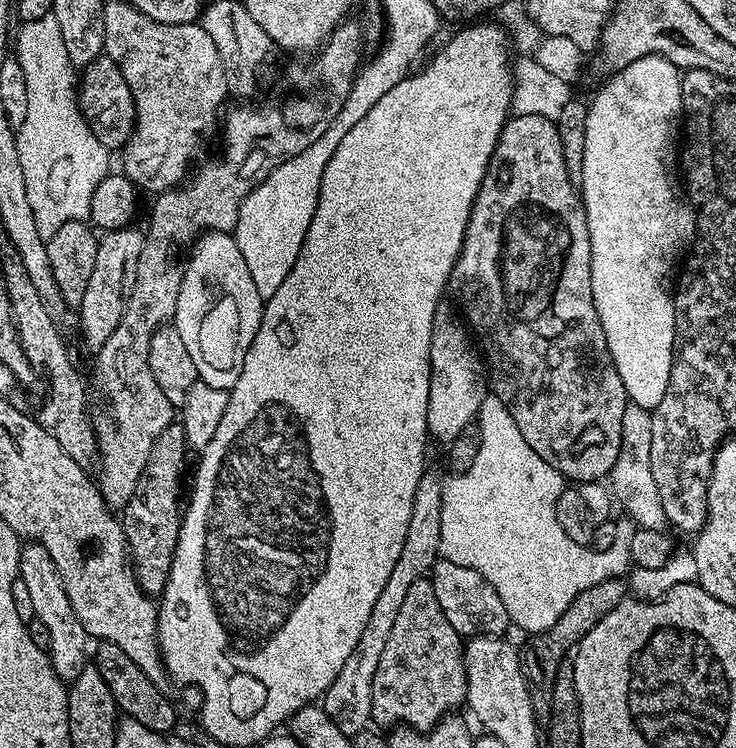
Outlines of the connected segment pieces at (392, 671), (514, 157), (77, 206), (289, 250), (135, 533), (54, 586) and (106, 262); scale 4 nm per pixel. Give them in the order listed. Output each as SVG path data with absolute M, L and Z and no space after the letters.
M431 579L415 580L406 590L394 630L390 630L378 670L374 670L372 720L427 732L449 714L463 709L468 699L468 679L460 638L461 633L447 621L435 598Z
M538 114L513 115L504 125L468 219L462 250L452 271L450 288L451 291L460 292L460 304L468 315L467 327L474 333L482 349L483 359L491 369L491 391L503 402L506 410L510 410L518 430L522 430L522 438L530 442L530 450L534 450L538 458L542 458L550 467L563 474L565 481L603 481L612 471L615 459L618 458L622 443L622 416L630 401L626 394L626 386L622 386L622 378L618 378L618 370L606 346L606 334L602 330L602 322L598 318L598 310L592 297L592 255L584 202L577 185L570 182L570 174L562 158L562 142L558 138L558 130L553 121L542 118Z
M52 14L46 15L40 20L26 20L19 25L20 33L15 33L14 55L17 62L22 66L22 74L26 78L26 122L18 125L16 132L16 145L18 154L22 162L22 168L28 172L28 152L42 152L42 170L38 178L28 178L23 176L26 185L26 196L30 203L32 216L36 220L36 229L42 238L53 236L68 221L83 220L89 217L89 208L93 198L94 190L97 189L102 178L109 175L110 150L102 146L102 142L97 140L96 148L100 152L46 152L48 148L42 148L42 142L52 142L52 134L86 134L86 130L92 127L84 120L84 115L80 112L78 103L78 92L74 87L74 67L68 60L66 42L62 38L62 30L59 29L58 22Z
M288 184L288 200L251 200L249 196L240 203L240 217L234 233L238 250L242 250L242 258L246 258L246 266L250 270L250 278L254 278L254 286L258 286L258 294L269 297L286 282L286 274L294 266L298 254L302 250L302 242L306 238L306 230L314 218L318 200L312 205L312 192L304 192L304 184Z
M174 422L170 426L166 426L166 430L162 430L162 434L158 434L154 446L150 446L150 458L146 458L146 466L138 478L138 486L134 486L132 496L122 509L124 537L128 543L130 563L136 570L136 579L139 580L141 588L148 594L163 593L164 584L168 581L170 574L172 555L180 533L180 517L182 515L180 475L184 472L184 452L186 453L186 441L183 423Z
M28 542L20 549L20 574L18 577L26 582L26 590L30 590L31 615L37 620L46 622L46 630L50 634L47 653L52 661L52 669L61 681L71 682L78 678L84 669L90 637L88 631L78 622L78 614L74 614L74 606L70 606L70 598L66 598L66 590L62 578L58 574L54 562L50 562L50 554L44 547L35 542Z
M132 226L111 229L97 243L94 269L90 272L86 292L78 306L82 336L85 344L92 348L91 351L99 351L106 339L113 334L118 322L121 321L130 290L133 289L134 278L137 276L138 259L144 245L143 231L134 229L135 227Z

